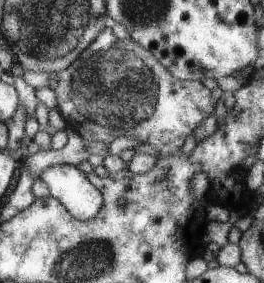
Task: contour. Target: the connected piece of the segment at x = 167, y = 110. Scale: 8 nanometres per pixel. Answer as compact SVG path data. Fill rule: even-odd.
M107 27L99 36L92 42L77 58L68 66L64 71L60 73L51 74L51 84L49 85L56 93L57 99L57 110L62 114L68 127L74 128L80 137L84 140L99 140L104 143L110 144L116 138L131 137L139 139L144 144L151 145L157 155L162 157L171 156L178 153L184 146L186 138L194 134L194 130L202 125L202 122L206 120L212 113L215 112L216 102L212 98L212 91L205 88L200 81L182 81L173 78L170 72L162 66L160 62L147 50L144 49L140 44L137 44L134 40L119 40L112 30Z

